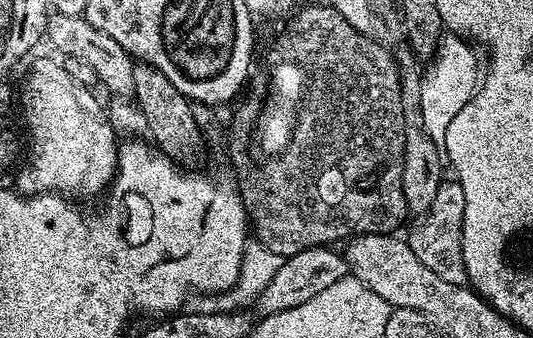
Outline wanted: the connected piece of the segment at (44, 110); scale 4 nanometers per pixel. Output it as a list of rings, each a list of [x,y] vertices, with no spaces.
[[[39,57],[32,63],[23,85],[23,113],[21,109],[22,124],[27,124],[31,136],[31,150],[27,162],[18,166],[18,192],[34,195],[54,191],[80,199],[102,194],[110,186],[119,166],[120,142],[104,103],[91,92],[65,71],[62,60]]]

